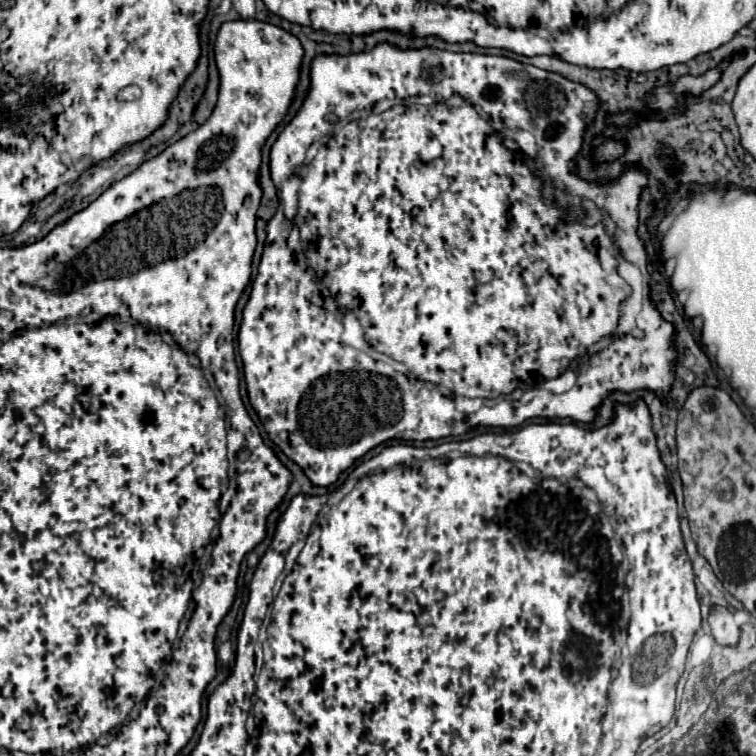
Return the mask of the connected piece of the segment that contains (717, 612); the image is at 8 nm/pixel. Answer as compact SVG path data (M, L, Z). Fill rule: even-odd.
M713 607L709 615L709 627L719 645L735 645L739 641L739 627L733 619L733 613L727 607Z

